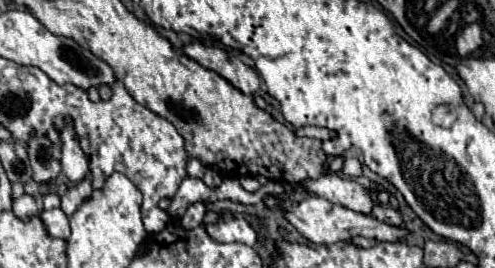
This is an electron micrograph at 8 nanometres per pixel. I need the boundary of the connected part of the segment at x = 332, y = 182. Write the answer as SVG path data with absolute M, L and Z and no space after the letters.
M325 173L317 181L303 183L303 187L307 187L307 191L311 191L331 203L339 203L357 213L369 215L371 207L374 205L369 191L361 183L357 183L353 179L341 179L335 173Z

